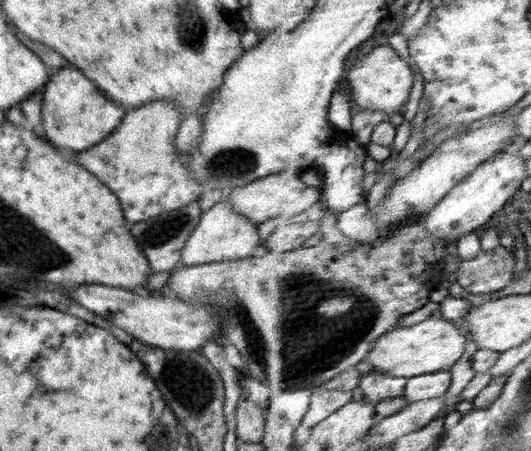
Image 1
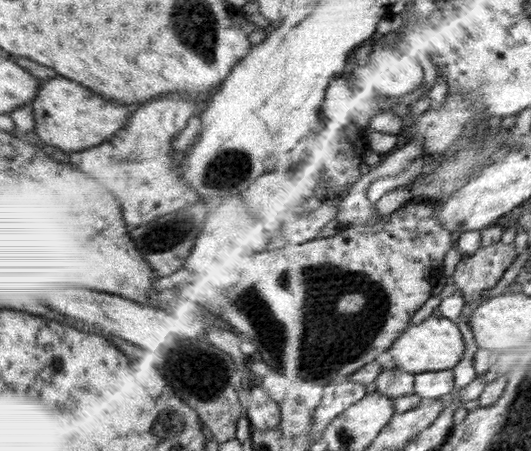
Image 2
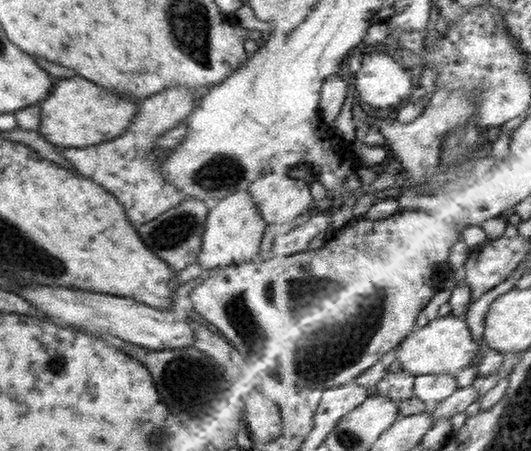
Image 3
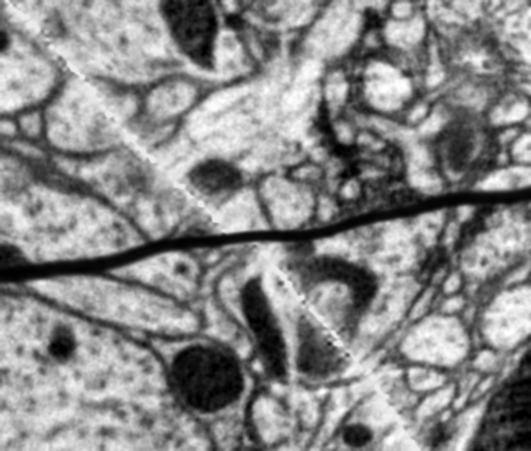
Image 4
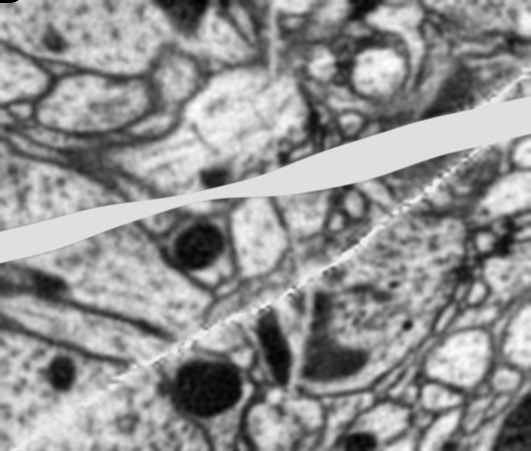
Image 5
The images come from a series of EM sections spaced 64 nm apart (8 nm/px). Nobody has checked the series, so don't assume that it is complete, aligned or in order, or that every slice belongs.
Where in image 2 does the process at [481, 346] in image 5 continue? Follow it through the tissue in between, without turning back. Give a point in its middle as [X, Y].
[438, 345]

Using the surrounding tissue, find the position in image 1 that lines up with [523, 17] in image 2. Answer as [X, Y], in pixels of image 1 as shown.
[516, 22]

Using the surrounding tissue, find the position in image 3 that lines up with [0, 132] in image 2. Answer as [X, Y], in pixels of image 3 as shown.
[1, 130]

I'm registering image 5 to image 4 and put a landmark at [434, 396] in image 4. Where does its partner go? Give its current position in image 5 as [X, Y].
[445, 415]

